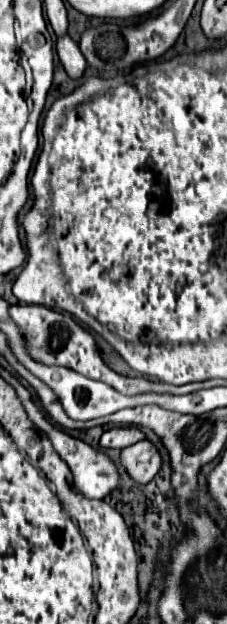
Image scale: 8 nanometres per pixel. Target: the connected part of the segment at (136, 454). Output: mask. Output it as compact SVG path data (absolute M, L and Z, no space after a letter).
M140 440L122 450L120 462L136 482L148 484L158 474L162 466L162 456L150 440Z

